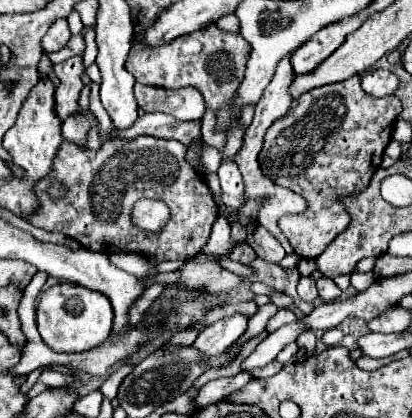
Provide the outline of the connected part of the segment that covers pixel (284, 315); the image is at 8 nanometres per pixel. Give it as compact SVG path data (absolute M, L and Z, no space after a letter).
M278 309L278 313L268 321L266 331L276 331L278 327L282 327L286 323L294 323L294 321L296 321L294 311L290 311L290 309Z

